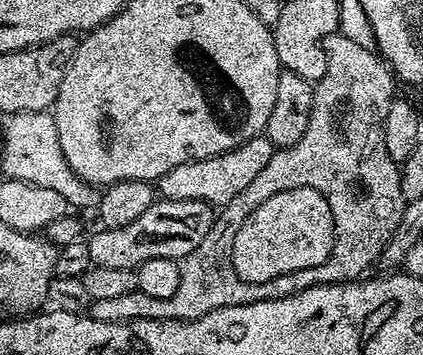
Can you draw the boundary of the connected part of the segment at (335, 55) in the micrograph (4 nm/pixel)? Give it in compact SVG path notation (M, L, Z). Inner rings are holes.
M337 32L324 40L324 50L328 54L326 64L326 76L322 76L314 86L314 100L310 111L310 124L306 128L302 140L293 146L285 146L273 153L270 164L258 172L258 176L246 188L246 192L238 192L234 200L223 207L216 215L216 223L210 228L206 240L194 248L185 258L179 259L182 280L178 283L178 292L166 300L154 300L154 296L146 296L140 290L130 292L126 296L114 296L110 300L95 300L90 306L90 317L103 322L133 322L134 320L194 320L206 316L206 312L214 312L218 308L227 306L241 306L251 302L261 302L267 298L284 298L288 294L296 294L318 284L330 284L332 281L326 278L328 270L321 267L312 267L309 270L294 271L291 274L280 275L272 282L260 283L254 286L244 283L235 274L231 264L231 245L234 244L235 233L242 227L242 222L260 204L269 200L270 196L283 190L296 189L306 186L314 188L320 186L327 198L332 198L330 210L334 218L334 236L342 234L350 236L350 240L360 238L362 234L376 232L384 226L394 227L394 210L398 210L398 196L404 196L402 188L398 188L400 182L401 167L386 150L384 139L384 125L386 124L386 112L390 112L390 104L394 97L392 82L394 75L386 65L379 53L367 50L360 42L347 38L344 32Z

